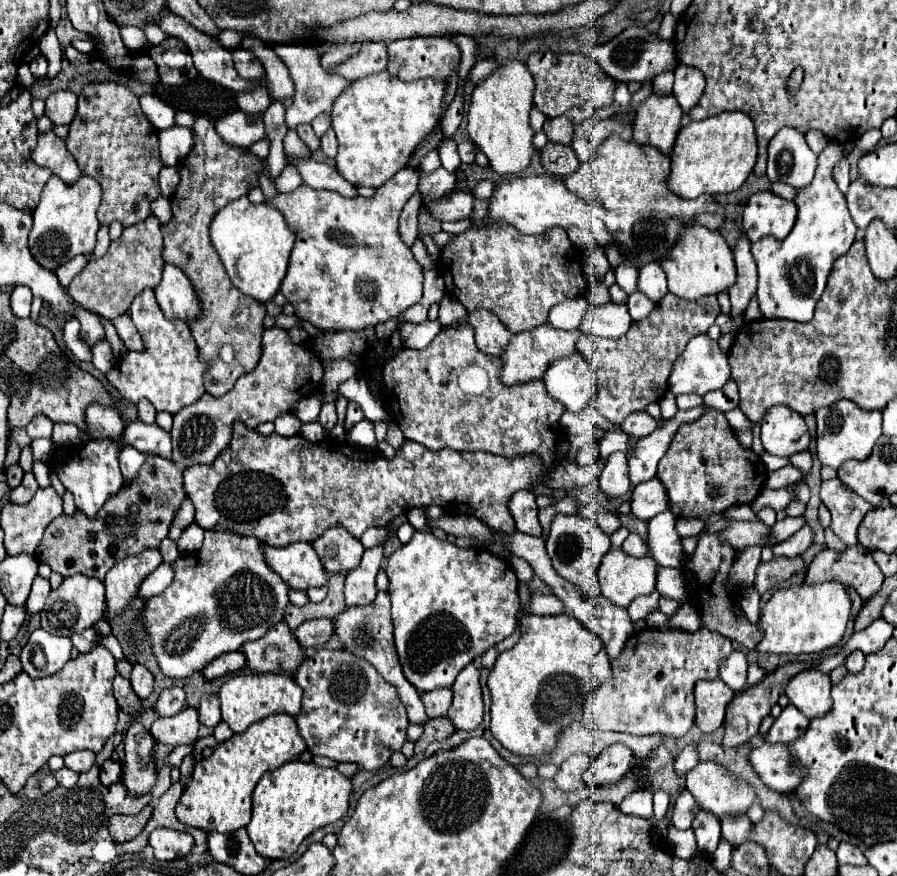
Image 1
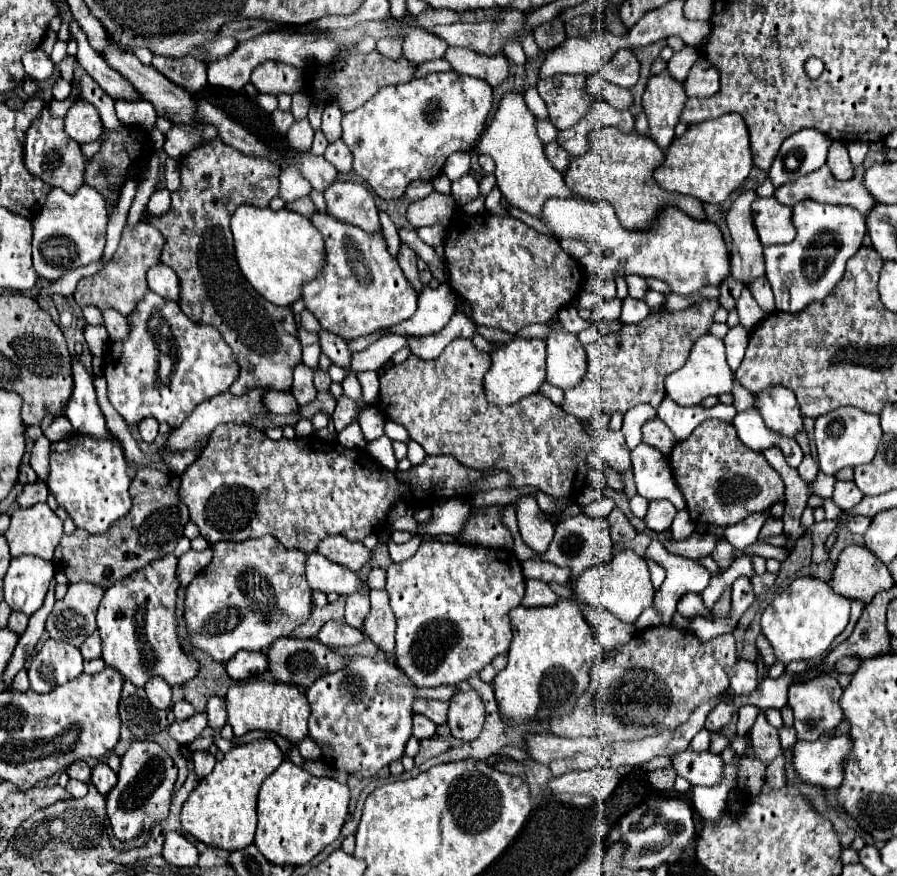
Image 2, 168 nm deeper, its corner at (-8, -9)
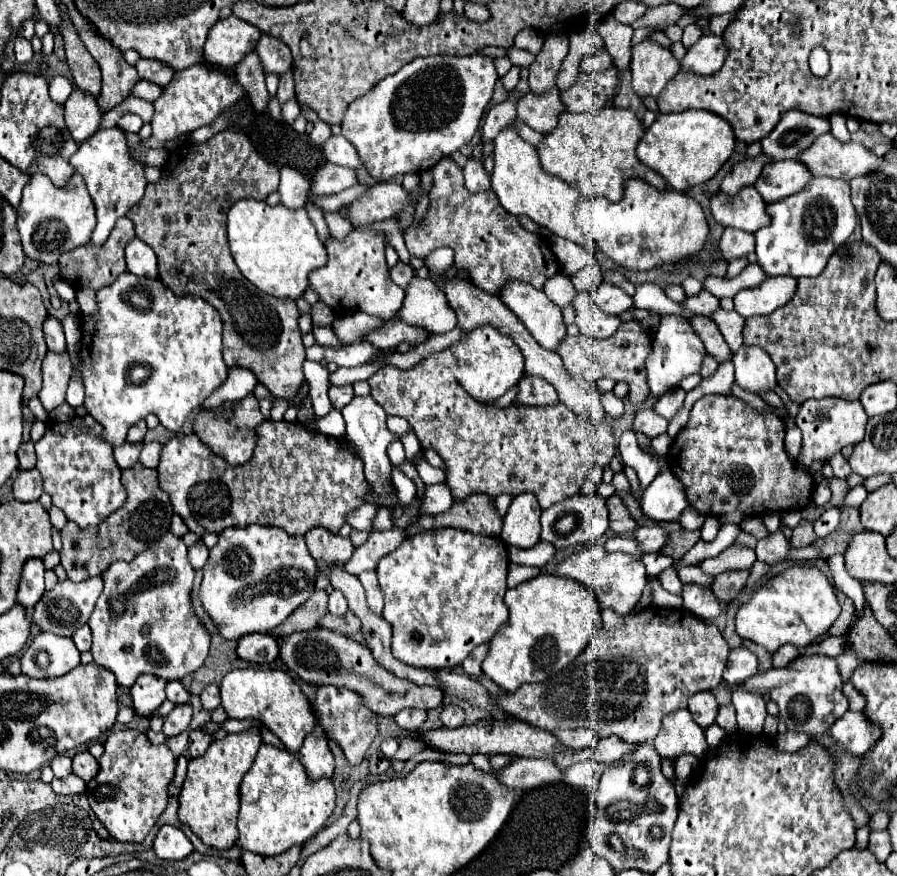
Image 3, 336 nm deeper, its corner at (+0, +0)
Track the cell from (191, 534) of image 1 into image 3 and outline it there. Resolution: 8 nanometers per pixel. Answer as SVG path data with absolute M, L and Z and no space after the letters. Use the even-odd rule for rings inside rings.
M201 539L197 543L193 543L189 547L189 563L193 565L193 569L201 569L207 561L207 555L209 555L209 549L205 547L205 543Z

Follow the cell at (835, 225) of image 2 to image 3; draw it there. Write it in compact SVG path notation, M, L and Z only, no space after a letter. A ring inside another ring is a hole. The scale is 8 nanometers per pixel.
M815 177L797 197L769 203L769 213L771 225L755 233L757 263L767 277L817 277L825 269L829 255L851 237L857 225L857 213L849 199L849 185L831 177Z

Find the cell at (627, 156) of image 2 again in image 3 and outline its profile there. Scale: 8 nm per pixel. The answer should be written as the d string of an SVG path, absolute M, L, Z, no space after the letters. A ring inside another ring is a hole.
M603 107L591 113L567 111L559 115L557 129L545 135L543 145L537 147L537 153L545 173L577 187L583 197L605 195L609 201L617 203L619 199L623 199L623 187L631 179L643 179L659 191L667 189L665 179L637 159L635 149L643 135L643 123L629 109Z

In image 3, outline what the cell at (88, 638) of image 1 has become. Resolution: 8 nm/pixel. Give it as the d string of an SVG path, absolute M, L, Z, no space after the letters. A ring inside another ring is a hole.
M83 625L81 629L77 629L73 633L73 641L75 641L79 651L89 651L91 649L91 629L89 629L89 625Z

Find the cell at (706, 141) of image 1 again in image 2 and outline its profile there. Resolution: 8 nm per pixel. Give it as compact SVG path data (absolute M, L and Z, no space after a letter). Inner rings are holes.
M725 114L707 122L689 126L683 136L673 138L665 150L665 160L655 168L655 180L669 192L689 194L701 202L719 204L737 190L753 168L749 150L749 132L739 114Z

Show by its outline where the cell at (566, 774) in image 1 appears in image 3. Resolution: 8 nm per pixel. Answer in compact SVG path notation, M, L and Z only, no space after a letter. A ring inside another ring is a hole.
M559 729L553 735L559 739L559 743L563 743L565 747L571 747L571 749L589 749L589 747L595 747L599 743L599 739L587 729L581 729L581 731Z

